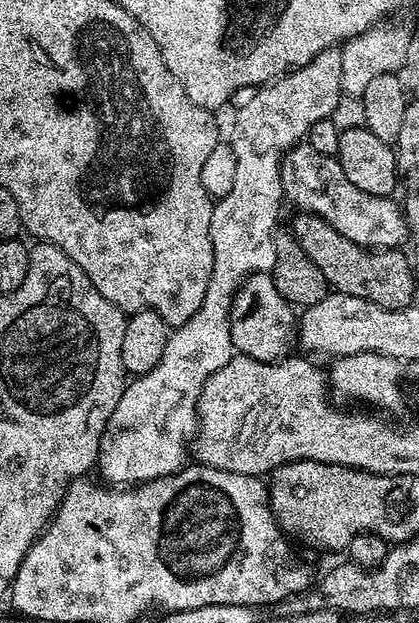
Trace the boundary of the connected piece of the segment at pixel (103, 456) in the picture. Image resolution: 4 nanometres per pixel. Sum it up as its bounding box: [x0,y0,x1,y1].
[96,48,343,484]

